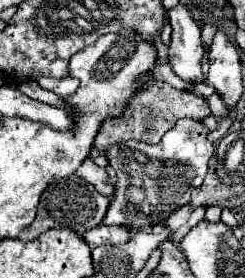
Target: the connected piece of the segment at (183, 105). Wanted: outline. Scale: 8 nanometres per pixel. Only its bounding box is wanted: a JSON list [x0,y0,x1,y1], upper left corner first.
[94,81,212,151]

